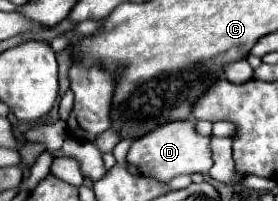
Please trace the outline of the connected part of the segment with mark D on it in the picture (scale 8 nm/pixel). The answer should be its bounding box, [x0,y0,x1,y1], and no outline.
[127,122,213,182]

